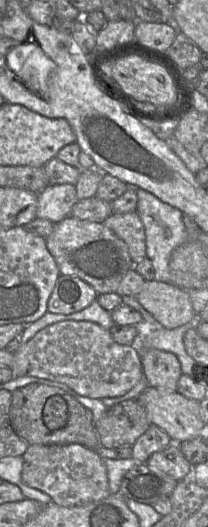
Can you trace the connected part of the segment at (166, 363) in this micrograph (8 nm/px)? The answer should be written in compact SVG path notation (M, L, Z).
M147 349L141 351L140 356L143 376L148 386L177 391L182 370L176 355L158 349Z

